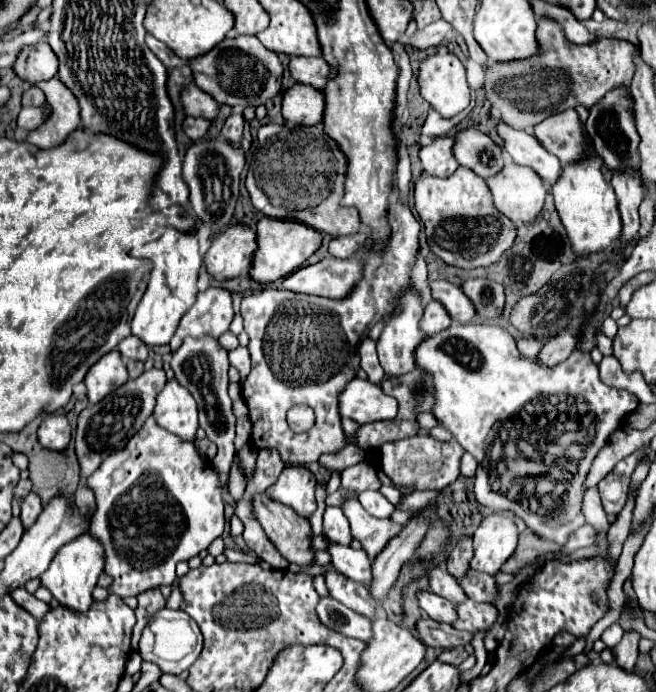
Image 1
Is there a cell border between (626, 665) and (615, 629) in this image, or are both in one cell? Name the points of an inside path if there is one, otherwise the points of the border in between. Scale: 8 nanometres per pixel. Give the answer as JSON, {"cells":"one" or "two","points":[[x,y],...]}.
{"cells":"two","points":[[611,649],[613,649],[615,645],[618,645],[621,642],[621,639],[623,639],[623,635],[625,634],[625,632]]}

